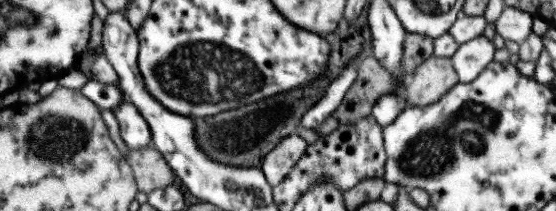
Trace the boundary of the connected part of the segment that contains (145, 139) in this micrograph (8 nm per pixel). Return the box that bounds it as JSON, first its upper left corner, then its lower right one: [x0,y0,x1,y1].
[112,101,152,150]

